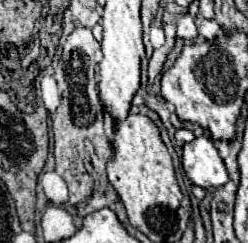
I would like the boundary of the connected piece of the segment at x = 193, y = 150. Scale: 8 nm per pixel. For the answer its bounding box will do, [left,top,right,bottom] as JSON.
[182,136,228,190]

